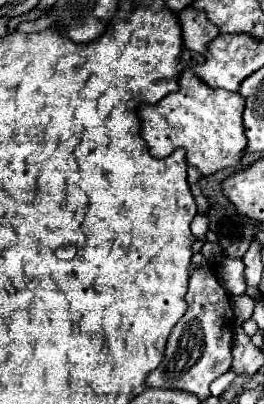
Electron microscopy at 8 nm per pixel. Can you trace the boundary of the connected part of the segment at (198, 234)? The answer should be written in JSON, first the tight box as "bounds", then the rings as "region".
{"bounds":[191,214,209,242],"region":[[[197,214],[193,218],[193,224],[191,224],[191,232],[197,240],[205,242],[205,232],[207,232],[207,226],[209,226],[209,218],[205,214]]]}

